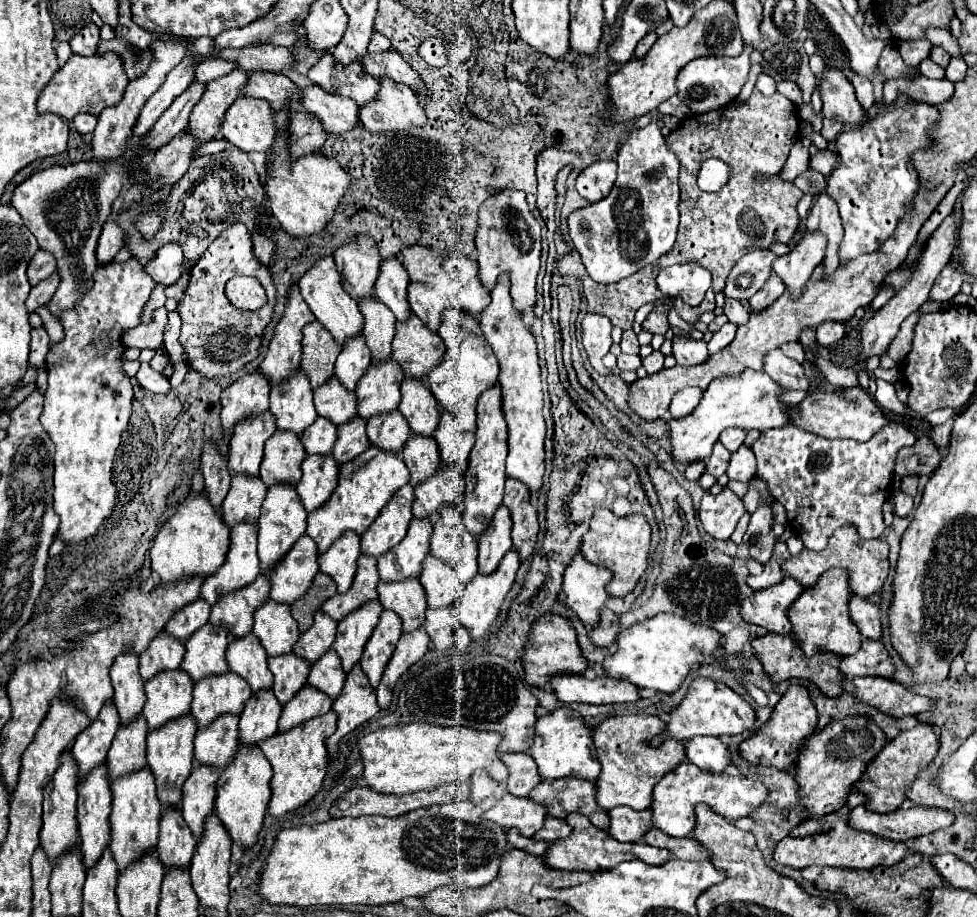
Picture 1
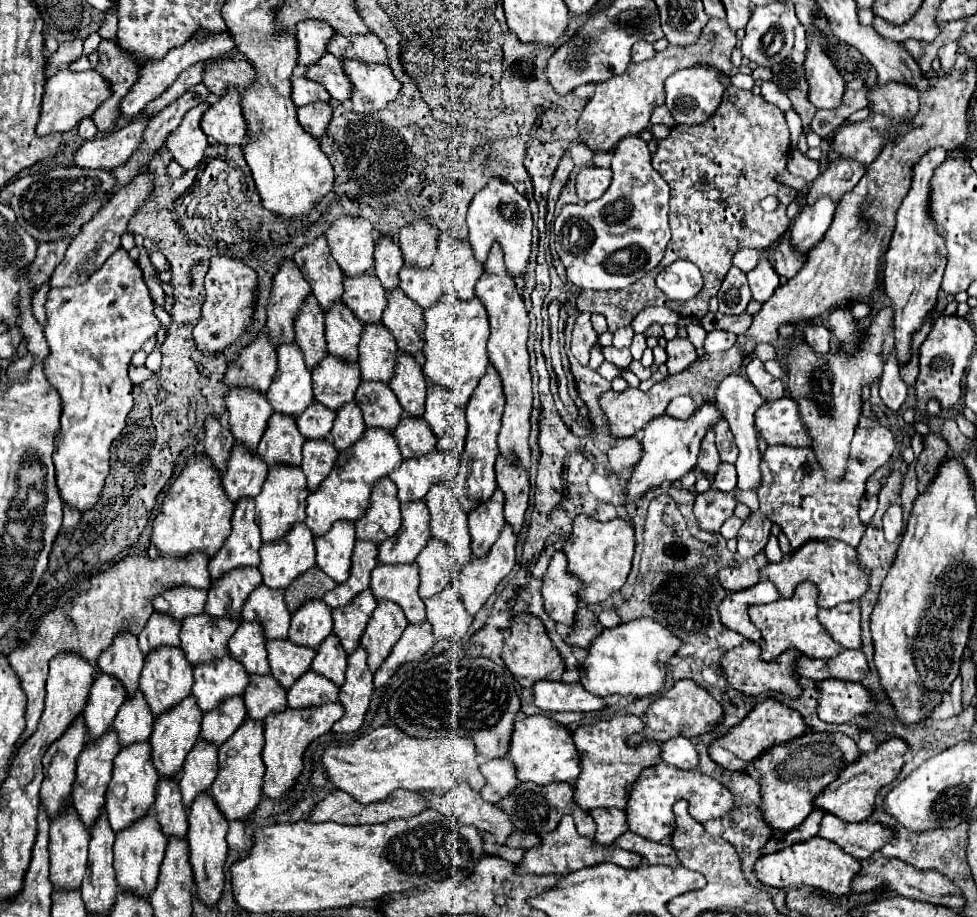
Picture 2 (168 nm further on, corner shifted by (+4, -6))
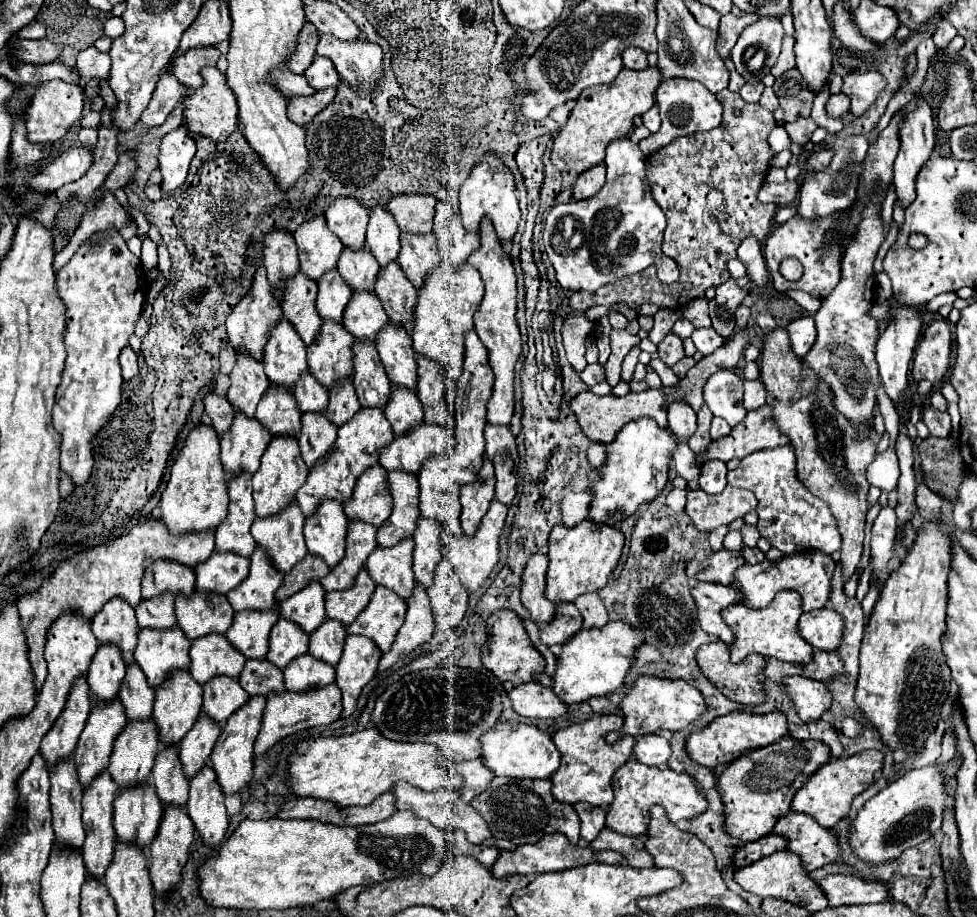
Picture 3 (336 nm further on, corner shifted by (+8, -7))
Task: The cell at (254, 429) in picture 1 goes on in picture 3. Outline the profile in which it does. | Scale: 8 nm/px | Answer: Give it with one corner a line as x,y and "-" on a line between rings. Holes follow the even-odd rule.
241,352
237,354
237,364
229,374
231,388
227,392
229,404
243,412
247,418
255,418
255,408
261,400
261,396
269,388
269,380
265,378
263,364
251,358
249,354

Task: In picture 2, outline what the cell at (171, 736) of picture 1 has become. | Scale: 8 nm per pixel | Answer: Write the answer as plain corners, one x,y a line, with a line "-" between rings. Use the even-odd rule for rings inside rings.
189,695
181,703
177,703
175,707
171,707
169,711
161,713
155,719
155,729
153,729
153,735
151,735
149,743
153,747
153,765
163,777
173,777
183,767
183,761
185,761
187,753
199,741
201,717
203,717
203,713
201,713
197,701
193,699
193,695

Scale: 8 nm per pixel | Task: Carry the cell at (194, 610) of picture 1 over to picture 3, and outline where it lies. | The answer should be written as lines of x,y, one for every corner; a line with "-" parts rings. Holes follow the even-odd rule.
171,560
153,562
143,576
143,600
157,598
165,592
171,592
173,596
191,596
195,592
195,572

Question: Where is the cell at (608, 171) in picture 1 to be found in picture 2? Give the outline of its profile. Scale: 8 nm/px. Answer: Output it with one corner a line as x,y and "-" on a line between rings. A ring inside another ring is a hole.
585,167
577,175
577,197
581,203
601,197
611,183
611,169

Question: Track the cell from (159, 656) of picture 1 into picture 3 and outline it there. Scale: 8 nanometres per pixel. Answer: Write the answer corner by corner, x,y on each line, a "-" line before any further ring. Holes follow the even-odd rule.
161,594
153,600
143,600
137,606
137,622
139,628
155,628
155,630
169,630
177,626
175,612
173,612
175,596

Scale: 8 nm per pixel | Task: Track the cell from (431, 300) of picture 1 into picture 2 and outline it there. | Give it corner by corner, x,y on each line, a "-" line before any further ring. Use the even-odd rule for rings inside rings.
403,265
399,271
399,279
399,287
423,309
435,305
441,297
441,283
435,273
435,267
419,269
413,265

